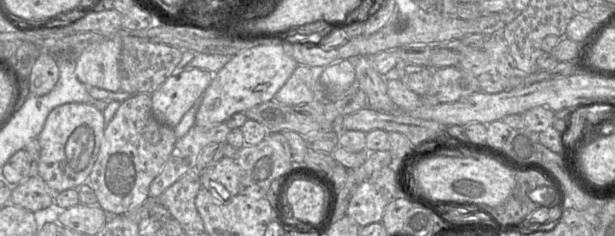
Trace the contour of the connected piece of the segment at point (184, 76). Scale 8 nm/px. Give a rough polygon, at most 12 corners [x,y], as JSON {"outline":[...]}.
{"outline":[[183,69],[151,93],[152,112],[174,128],[213,74]]}

